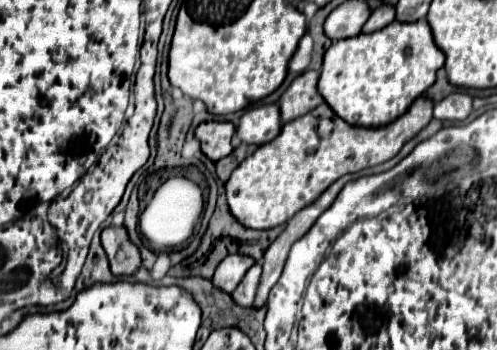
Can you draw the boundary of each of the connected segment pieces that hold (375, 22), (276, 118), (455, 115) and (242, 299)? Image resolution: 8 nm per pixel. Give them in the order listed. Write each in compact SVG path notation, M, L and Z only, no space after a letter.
M382 5L382 7L378 7L378 9L370 15L370 19L366 21L366 25L362 27L362 33L374 33L374 31L386 27L386 25L392 23L392 21L394 21L394 7Z
M260 105L248 109L236 127L236 135L240 141L248 145L262 145L272 141L282 129L280 109L278 105Z
M452 93L434 105L434 119L464 121L472 111L472 97L468 93Z
M258 263L248 269L246 277L240 281L240 285L232 293L232 299L234 299L236 305L242 305L242 307L250 307L252 305L254 293L256 293L258 281L260 281L260 273L262 273L262 267Z

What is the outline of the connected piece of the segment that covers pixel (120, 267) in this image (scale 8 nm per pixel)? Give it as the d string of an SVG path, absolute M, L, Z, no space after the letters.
M108 227L100 235L102 247L110 261L112 275L134 275L140 267L140 251L130 243L124 227Z

